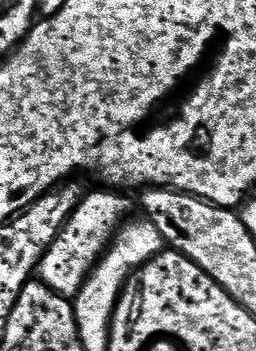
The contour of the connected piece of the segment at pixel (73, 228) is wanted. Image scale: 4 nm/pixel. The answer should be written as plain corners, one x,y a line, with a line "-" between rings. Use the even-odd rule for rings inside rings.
116,189
99,190
89,190
74,213
70,213
66,225
58,233
58,237
54,237
50,249
46,249
38,268
39,282
69,301
75,300
76,294
88,280
88,274
96,268
122,224
133,214
134,199
128,196
131,194
121,193

